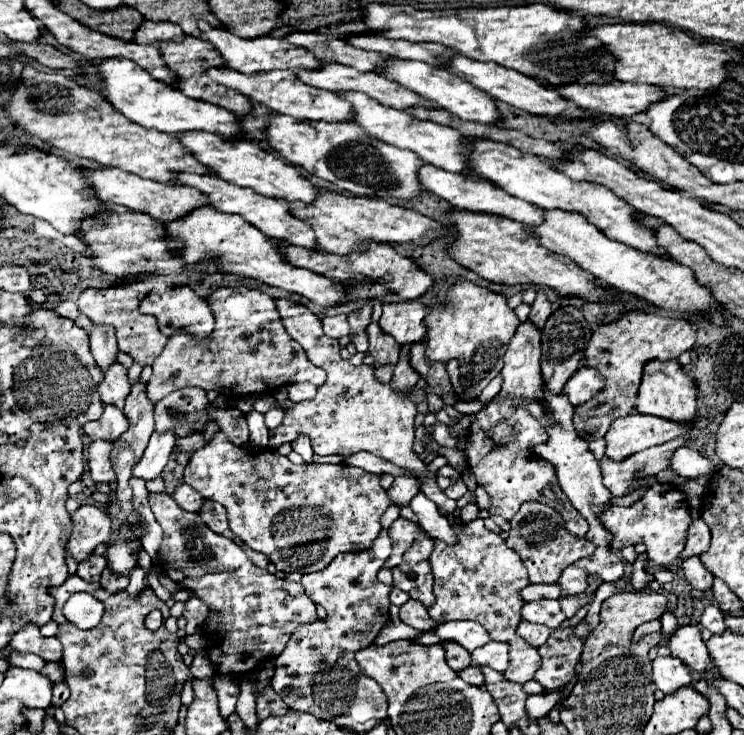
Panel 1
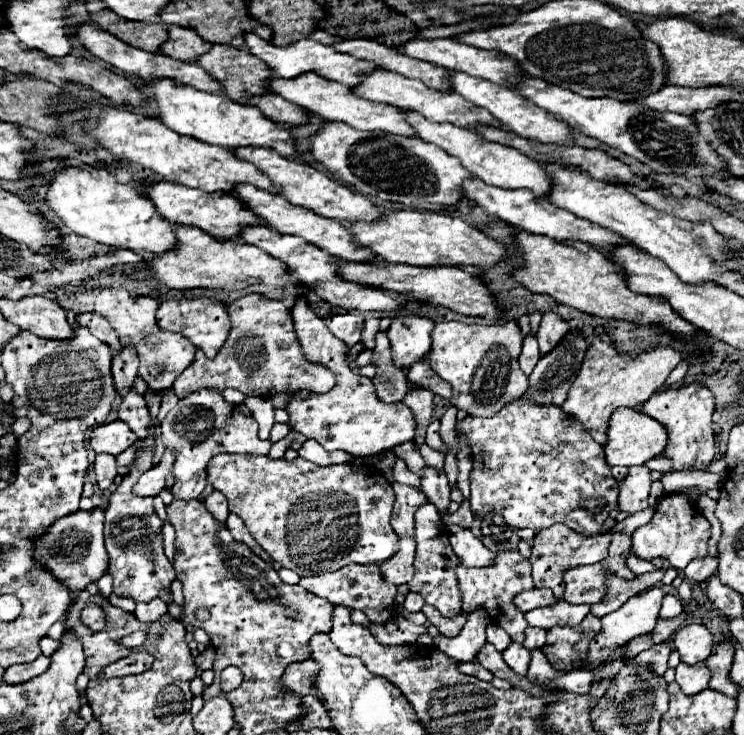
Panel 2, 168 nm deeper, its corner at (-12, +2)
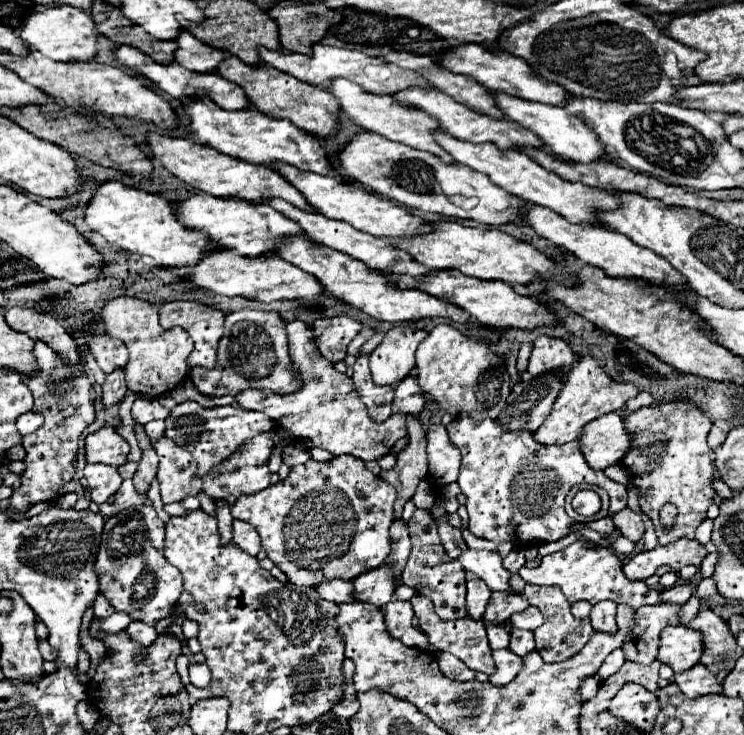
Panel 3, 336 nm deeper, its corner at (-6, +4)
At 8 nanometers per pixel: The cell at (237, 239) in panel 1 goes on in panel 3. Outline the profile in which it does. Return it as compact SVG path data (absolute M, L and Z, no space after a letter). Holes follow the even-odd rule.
M306 238L304 240L290 240L290 244L286 244L286 248L282 248L282 252L278 252L278 256L282 260L298 266L304 272L318 276L318 280L322 280L322 284L326 284L328 294L332 294L334 298L370 314L374 320L416 322L422 318L450 318L452 322L458 322L458 324L470 324L470 314L464 312L462 308L458 308L446 300L434 298L422 290L398 288L396 284L390 284L380 272L368 268L360 260L354 260L352 256L346 256L338 250L330 250L326 246L310 242Z

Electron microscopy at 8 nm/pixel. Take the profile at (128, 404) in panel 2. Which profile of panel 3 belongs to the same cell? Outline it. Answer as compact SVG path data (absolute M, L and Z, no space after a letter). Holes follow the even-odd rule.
M136 424L134 426L134 432L136 432L136 438L138 438L138 444L142 448L142 460L138 464L138 470L134 474L134 484L136 484L136 490L138 494L148 494L150 490L150 484L152 480L156 478L158 474L158 454L154 452L146 432L144 432L144 426Z

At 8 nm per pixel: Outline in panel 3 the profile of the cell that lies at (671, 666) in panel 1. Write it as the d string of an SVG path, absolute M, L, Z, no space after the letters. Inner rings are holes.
M696 664L690 670L676 674L674 682L688 698L700 698L706 694L722 694L722 684L716 680L714 674L708 672L704 664Z

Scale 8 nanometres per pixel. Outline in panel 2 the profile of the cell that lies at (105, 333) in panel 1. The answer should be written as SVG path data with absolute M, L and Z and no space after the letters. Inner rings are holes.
M124 346L118 350L112 358L112 376L118 394L128 394L128 390L134 384L134 378L138 374L138 356L132 346Z

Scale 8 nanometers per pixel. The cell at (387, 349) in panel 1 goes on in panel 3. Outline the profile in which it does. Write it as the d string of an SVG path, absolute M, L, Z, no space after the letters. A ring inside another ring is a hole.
M360 356L354 364L354 388L358 392L358 396L362 398L362 402L366 404L368 408L368 414L374 422L384 422L392 410L390 410L390 404L392 404L392 398L394 398L394 388L390 386L376 386L372 382L372 376L370 376L370 368L368 368L368 358L370 356Z

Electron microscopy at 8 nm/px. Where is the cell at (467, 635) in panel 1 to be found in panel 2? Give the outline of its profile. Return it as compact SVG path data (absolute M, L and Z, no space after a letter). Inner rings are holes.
M490 622L488 624L488 628L486 628L486 640L498 650L498 652L502 652L512 640L510 640L510 636L500 628L500 626L496 626L496 622Z

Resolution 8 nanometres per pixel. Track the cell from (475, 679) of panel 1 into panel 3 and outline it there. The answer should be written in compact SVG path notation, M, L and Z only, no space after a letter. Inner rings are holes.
M446 652L438 654L438 666L440 666L440 672L450 680L464 682L464 680L474 678L474 672L470 668L466 668L466 664L452 654L446 654Z

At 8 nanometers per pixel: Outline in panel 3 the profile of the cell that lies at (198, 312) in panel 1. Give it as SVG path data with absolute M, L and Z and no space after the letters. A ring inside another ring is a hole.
M168 302L160 306L160 326L184 328L194 340L188 368L214 368L216 348L224 332L224 312L200 302Z

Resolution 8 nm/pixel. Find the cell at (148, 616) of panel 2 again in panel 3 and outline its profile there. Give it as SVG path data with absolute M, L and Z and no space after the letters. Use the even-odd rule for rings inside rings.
M130 622L126 628L130 640L138 642L140 646L150 646L154 644L154 640L158 638L156 628L150 628L150 624L138 624L138 622Z

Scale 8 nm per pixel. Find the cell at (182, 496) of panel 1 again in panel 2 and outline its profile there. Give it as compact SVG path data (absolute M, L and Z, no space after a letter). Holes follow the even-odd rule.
M214 490L210 496L206 496L206 500L204 500L204 504L206 504L206 508L208 508L208 512L216 518L216 520L220 520L220 522L224 522L224 518L228 516L228 502L226 502L226 498L224 498L224 494L220 494L218 490Z

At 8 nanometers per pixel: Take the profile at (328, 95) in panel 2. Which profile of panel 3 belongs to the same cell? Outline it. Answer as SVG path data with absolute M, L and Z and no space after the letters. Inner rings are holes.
M344 78L342 80L334 80L334 84L330 86L328 92L334 94L340 100L342 112L350 120L354 120L358 126L362 126L364 130L376 132L376 134L380 134L380 136L384 136L388 140L394 140L394 142L402 142L402 144L406 144L410 148L426 150L426 152L442 158L446 164L454 164L454 158L450 154L446 154L438 146L438 142L434 140L434 136L432 136L434 130L440 130L440 122L434 116L428 116L424 110L400 104L390 94L372 94L372 92L366 92L356 82L350 82L350 80L344 80Z

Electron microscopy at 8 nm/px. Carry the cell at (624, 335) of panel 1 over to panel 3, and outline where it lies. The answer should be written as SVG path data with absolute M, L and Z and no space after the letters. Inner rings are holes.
M584 356L578 362L578 366L572 368L560 396L552 406L548 420L534 432L534 440L538 440L540 444L566 444L566 442L578 440L578 436L582 434L582 428L588 422L596 420L602 414L616 412L636 394L638 394L638 388L634 388L634 384L616 384L616 380L610 380L610 376L606 376L602 368L598 368L598 362L592 356Z

